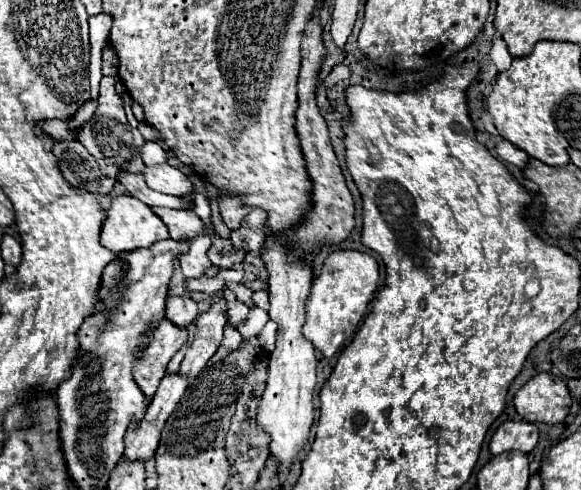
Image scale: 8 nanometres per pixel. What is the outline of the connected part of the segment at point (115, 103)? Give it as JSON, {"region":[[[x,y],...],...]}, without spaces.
{"region":[[[103,76],[101,80],[101,94],[99,94],[99,106],[97,112],[91,120],[85,122],[85,126],[79,130],[77,140],[97,158],[101,170],[111,176],[117,178],[117,174],[121,170],[133,170],[133,172],[143,172],[145,164],[139,156],[139,150],[145,144],[145,138],[141,136],[139,130],[131,128],[127,118],[125,118],[125,110],[123,110],[123,100],[121,96],[115,92],[115,78],[113,76]]]}

